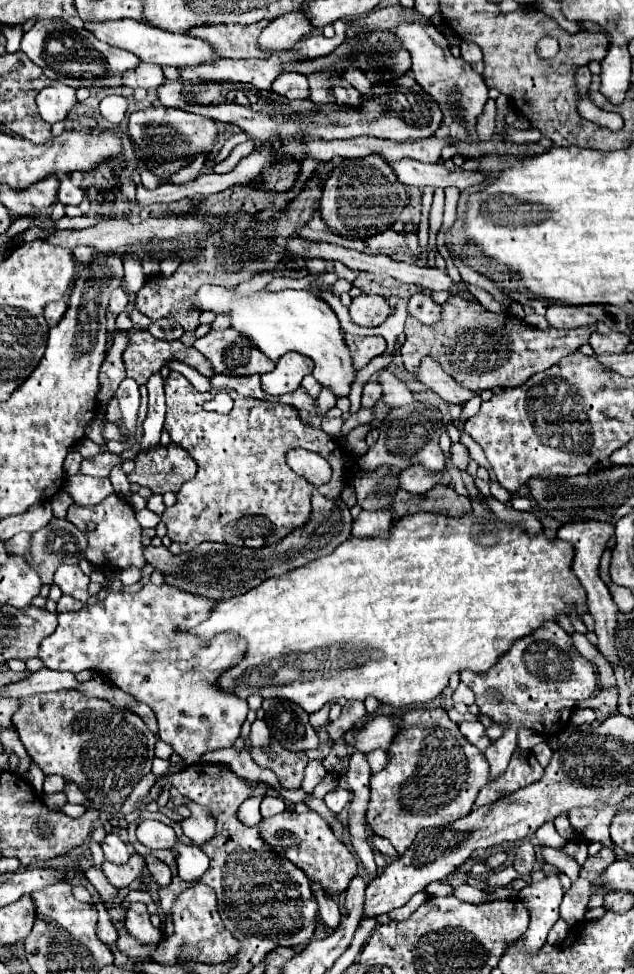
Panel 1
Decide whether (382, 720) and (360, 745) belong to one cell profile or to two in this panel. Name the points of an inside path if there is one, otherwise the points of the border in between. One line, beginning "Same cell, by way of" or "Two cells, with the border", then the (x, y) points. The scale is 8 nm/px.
Same cell, by way of (371, 733)

